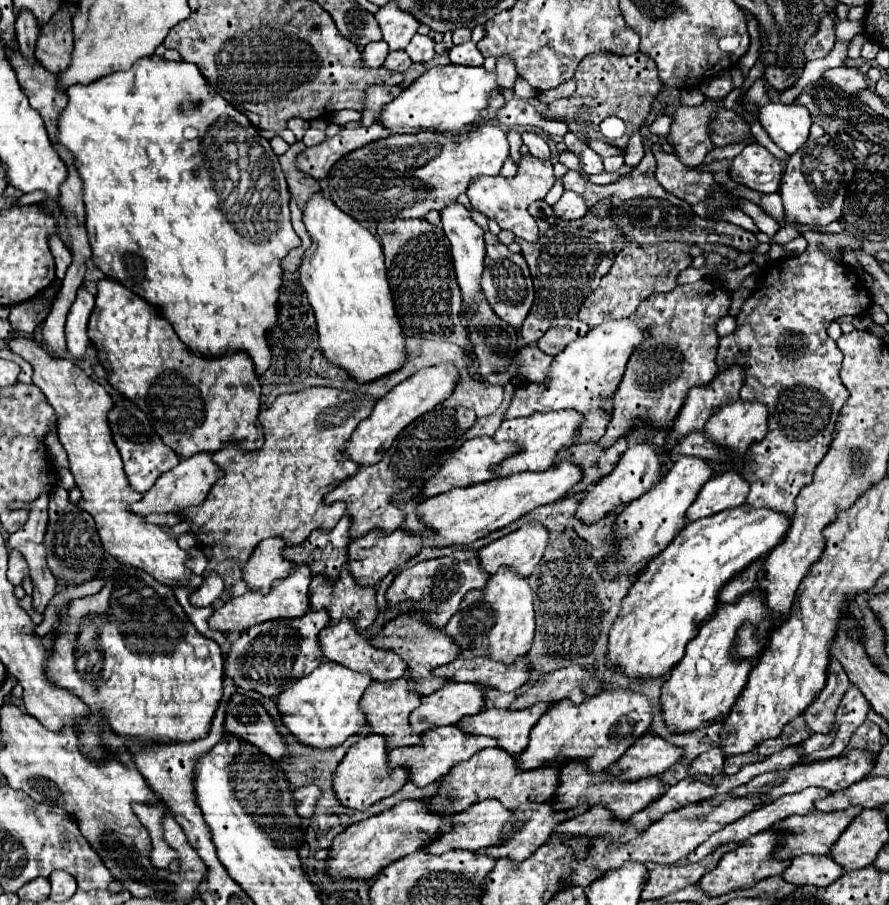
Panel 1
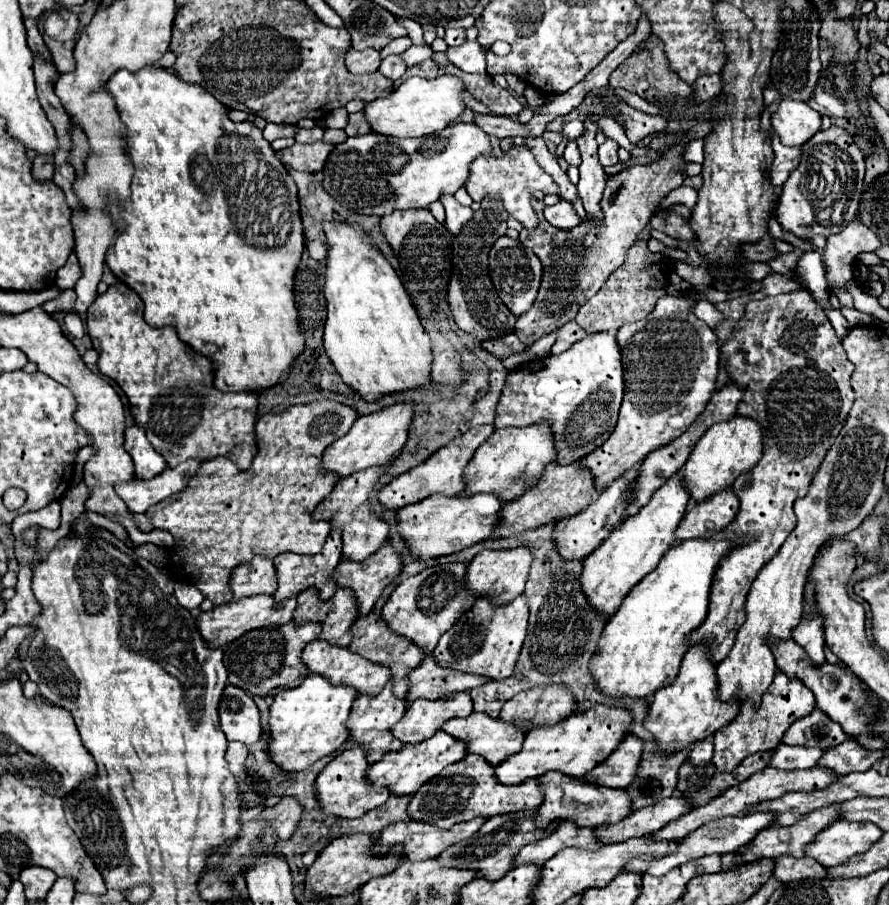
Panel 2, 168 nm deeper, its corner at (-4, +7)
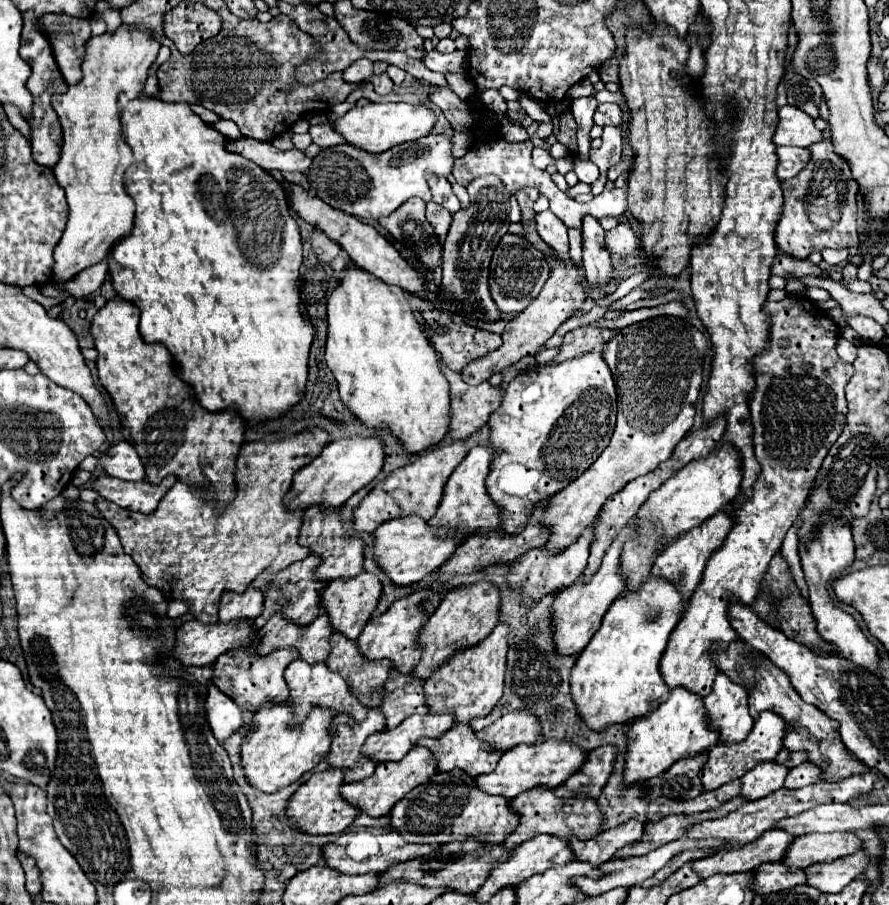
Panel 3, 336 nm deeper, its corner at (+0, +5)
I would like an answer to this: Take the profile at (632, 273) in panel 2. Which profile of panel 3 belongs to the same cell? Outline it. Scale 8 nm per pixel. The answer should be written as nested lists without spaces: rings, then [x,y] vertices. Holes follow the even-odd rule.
[[[589,325],[577,327],[565,335],[559,357],[551,359],[547,365],[557,365],[557,363],[563,363],[565,359],[581,357],[589,351],[601,349],[601,345],[605,345],[613,335],[615,335],[615,331],[607,331],[607,329],[595,329]]]

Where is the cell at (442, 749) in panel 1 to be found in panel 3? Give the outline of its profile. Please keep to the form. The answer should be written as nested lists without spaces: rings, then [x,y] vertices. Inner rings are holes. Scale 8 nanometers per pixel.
[[[411,749],[399,763],[379,763],[375,767],[373,777],[361,781],[361,783],[345,783],[339,787],[339,793],[343,793],[343,799],[349,801],[359,811],[367,813],[369,817],[383,817],[389,815],[393,805],[401,801],[411,789],[425,783],[431,775],[435,775],[435,765],[431,765],[431,753],[427,749]]]

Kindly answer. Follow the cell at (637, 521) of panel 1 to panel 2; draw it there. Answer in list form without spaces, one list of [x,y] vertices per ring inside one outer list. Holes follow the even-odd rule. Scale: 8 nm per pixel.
[[[673,473],[649,499],[647,505],[639,509],[639,513],[627,517],[619,523],[609,537],[583,561],[583,589],[587,591],[587,599],[595,603],[597,611],[607,611],[607,615],[615,613],[615,609],[623,603],[625,595],[649,573],[657,567],[659,559],[667,553],[667,549],[675,541],[675,531],[679,521],[685,515],[687,503],[691,495],[681,479],[681,475]]]

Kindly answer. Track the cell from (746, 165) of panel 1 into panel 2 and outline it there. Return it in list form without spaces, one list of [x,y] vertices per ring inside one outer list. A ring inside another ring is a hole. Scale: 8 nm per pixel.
[[[771,133],[771,143],[773,143],[775,157],[773,157],[773,163],[769,169],[769,181],[771,181],[771,185],[781,187],[787,181],[789,173],[799,165],[801,149],[799,147],[785,147],[775,133]]]

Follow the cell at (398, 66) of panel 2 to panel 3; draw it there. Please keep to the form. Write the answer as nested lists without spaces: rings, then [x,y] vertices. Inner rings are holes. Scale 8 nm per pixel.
[[[385,73],[379,75],[379,77],[371,77],[371,83],[373,83],[377,95],[389,95],[391,89],[393,89],[393,81]]]

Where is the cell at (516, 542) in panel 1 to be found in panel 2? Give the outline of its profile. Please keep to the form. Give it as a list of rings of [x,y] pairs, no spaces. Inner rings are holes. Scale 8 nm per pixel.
[[[525,545],[515,547],[515,549],[503,549],[503,551],[485,549],[485,551],[477,553],[467,567],[467,571],[469,571],[467,573],[467,587],[471,587],[471,591],[475,591],[479,597],[491,595],[491,597],[495,597],[495,603],[503,605],[503,603],[515,599],[519,593],[523,593],[525,583],[527,583],[527,575],[531,569],[531,561],[533,561],[531,549]]]

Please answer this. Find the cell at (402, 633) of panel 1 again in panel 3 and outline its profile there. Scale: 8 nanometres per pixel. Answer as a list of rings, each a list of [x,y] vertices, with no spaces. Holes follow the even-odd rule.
[[[333,633],[329,641],[331,653],[325,659],[327,667],[349,683],[351,693],[355,693],[359,703],[365,703],[365,707],[375,707],[375,703],[383,697],[383,685],[389,677],[391,661],[367,661],[359,653],[357,643],[341,633]]]

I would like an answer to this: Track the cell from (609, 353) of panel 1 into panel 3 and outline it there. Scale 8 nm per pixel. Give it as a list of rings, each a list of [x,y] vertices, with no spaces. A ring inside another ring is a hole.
[[[587,353],[583,357],[575,357],[571,361],[551,367],[537,365],[519,373],[507,385],[501,407],[489,419],[489,447],[495,451],[495,457],[491,461],[491,473],[485,481],[489,497],[499,507],[499,529],[503,529],[503,533],[521,533],[535,505],[565,489],[595,463],[595,459],[609,445],[609,437],[615,429],[615,415],[615,383],[601,353]]]

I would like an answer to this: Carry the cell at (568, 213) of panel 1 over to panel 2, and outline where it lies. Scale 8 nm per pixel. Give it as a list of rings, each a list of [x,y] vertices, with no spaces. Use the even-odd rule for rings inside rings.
[[[561,199],[559,203],[555,203],[551,207],[545,207],[545,219],[551,225],[559,227],[559,229],[575,227],[575,223],[581,221],[579,215],[577,215],[577,211],[575,211],[575,207],[569,201],[565,201],[565,199]]]

